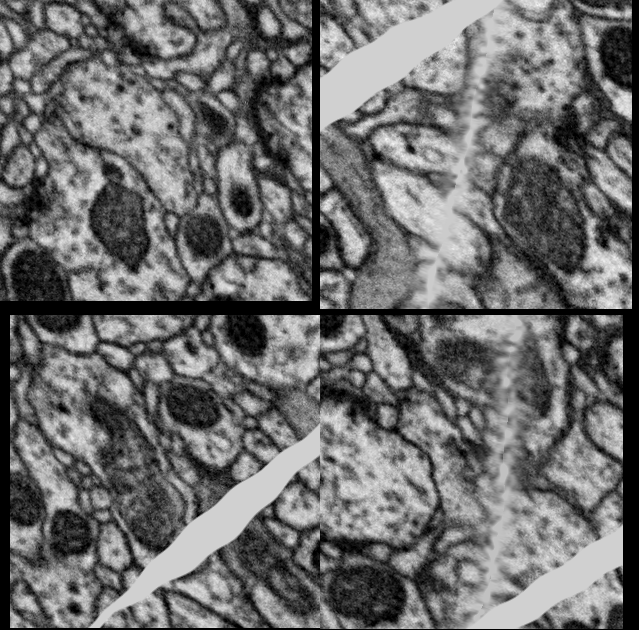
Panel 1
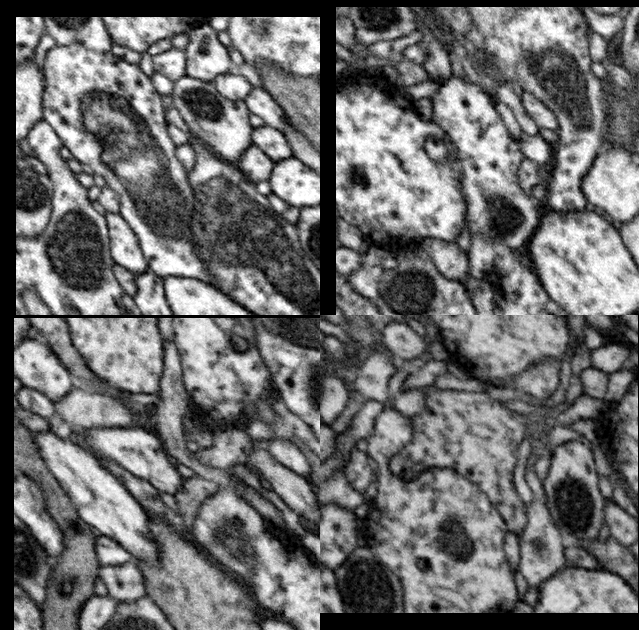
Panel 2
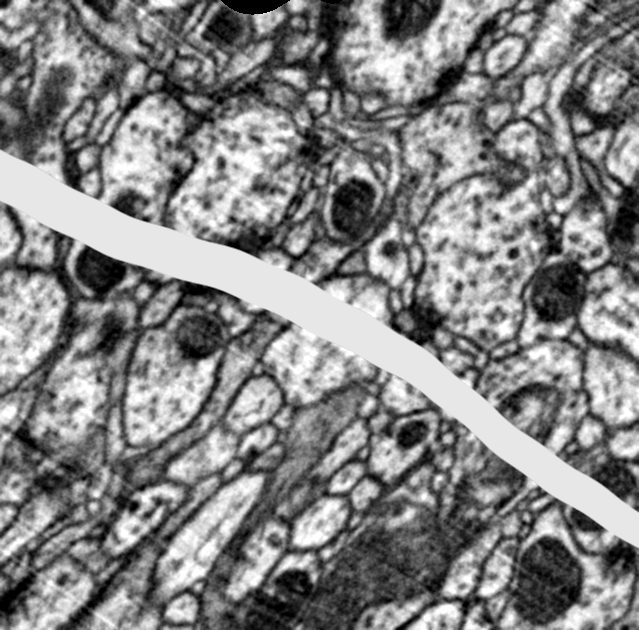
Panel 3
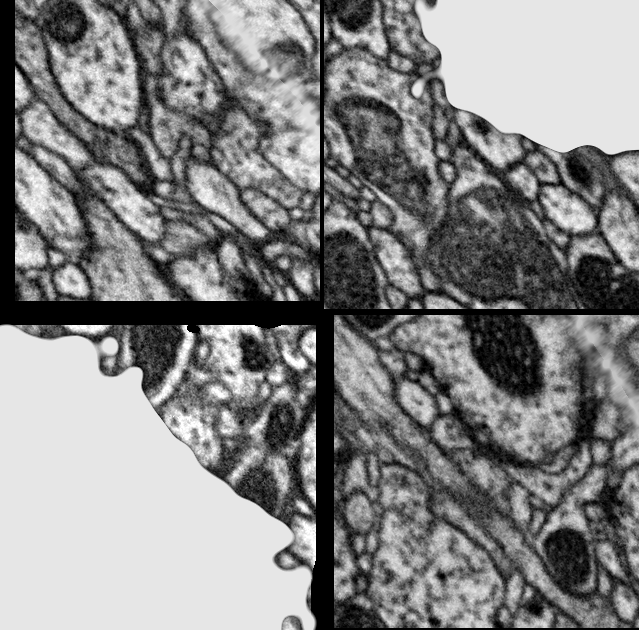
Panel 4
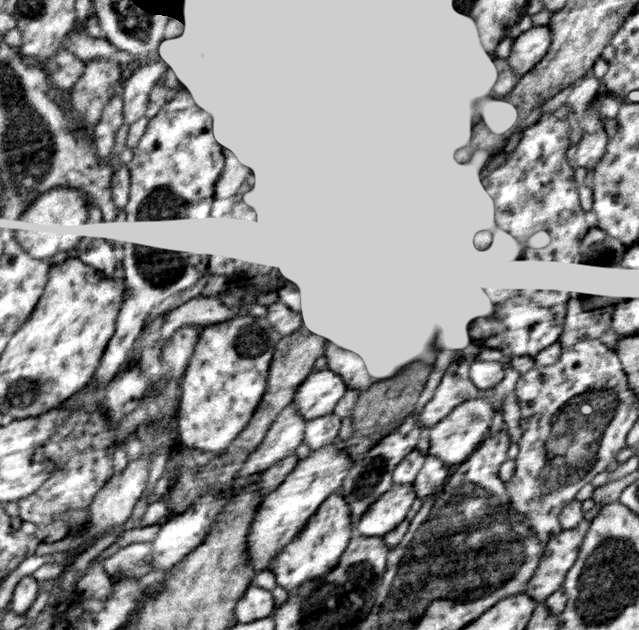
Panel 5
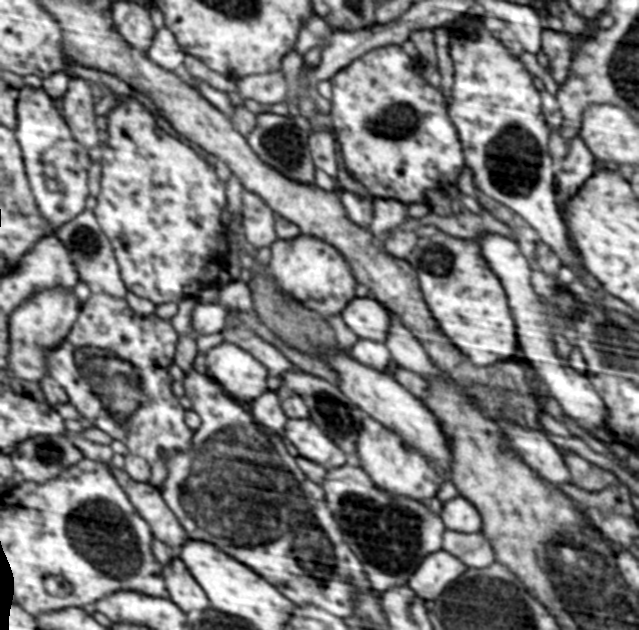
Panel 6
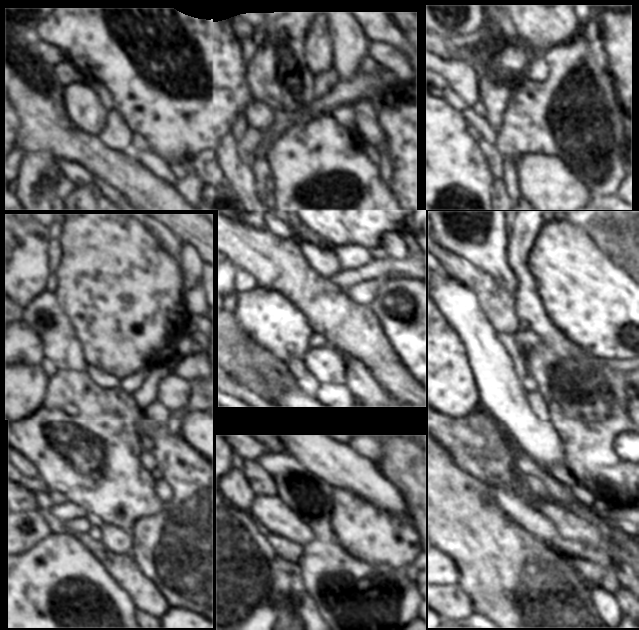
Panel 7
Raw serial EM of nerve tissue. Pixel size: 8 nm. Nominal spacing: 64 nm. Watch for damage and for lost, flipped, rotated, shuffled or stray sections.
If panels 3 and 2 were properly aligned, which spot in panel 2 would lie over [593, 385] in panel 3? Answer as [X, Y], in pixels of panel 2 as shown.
[36, 90]

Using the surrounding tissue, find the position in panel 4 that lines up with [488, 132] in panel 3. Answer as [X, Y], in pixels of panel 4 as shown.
[429, 478]

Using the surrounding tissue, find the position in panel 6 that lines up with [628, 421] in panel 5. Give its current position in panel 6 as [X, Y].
[69, 383]

